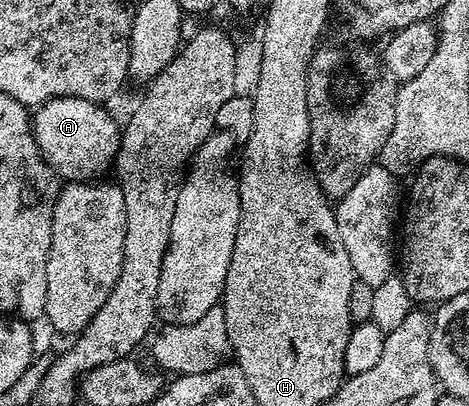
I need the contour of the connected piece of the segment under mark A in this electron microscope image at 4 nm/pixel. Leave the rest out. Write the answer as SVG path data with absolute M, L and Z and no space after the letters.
M52 99L49 103L41 103L31 116L32 136L36 139L38 149L45 163L64 181L92 181L99 171L113 166L115 157L120 152L121 128L104 112L103 106L85 99Z

